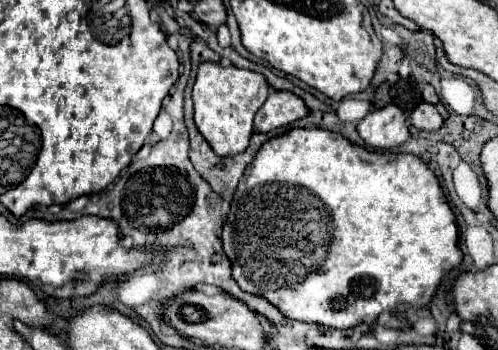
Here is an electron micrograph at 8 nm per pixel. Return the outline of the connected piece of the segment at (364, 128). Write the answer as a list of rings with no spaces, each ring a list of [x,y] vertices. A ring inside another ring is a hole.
[[[393,104],[365,114],[357,124],[357,132],[373,148],[393,148],[411,136],[403,110]]]

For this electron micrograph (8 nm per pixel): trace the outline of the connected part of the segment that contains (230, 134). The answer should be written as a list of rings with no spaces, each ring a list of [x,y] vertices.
[[[201,62],[193,86],[195,124],[217,156],[235,156],[243,152],[253,134],[253,118],[269,96],[269,84],[263,74],[237,68],[233,64]]]

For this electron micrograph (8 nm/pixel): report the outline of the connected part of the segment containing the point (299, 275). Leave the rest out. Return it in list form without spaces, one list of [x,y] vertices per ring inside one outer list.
[[[291,128],[285,134],[267,140],[253,162],[247,166],[241,184],[237,184],[237,192],[233,194],[231,208],[225,216],[221,244],[227,258],[233,264],[233,280],[239,284],[243,292],[265,298],[269,304],[279,308],[279,312],[289,320],[315,322],[329,328],[353,328],[357,324],[371,324],[381,312],[403,312],[407,308],[421,308],[429,304],[437,284],[445,276],[447,270],[461,264],[463,254],[459,250],[459,230],[455,224],[455,216],[447,204],[447,198],[439,186],[433,170],[415,154],[391,154],[391,152],[371,152],[361,146],[351,144],[345,136],[337,132],[329,132],[323,128]]]

